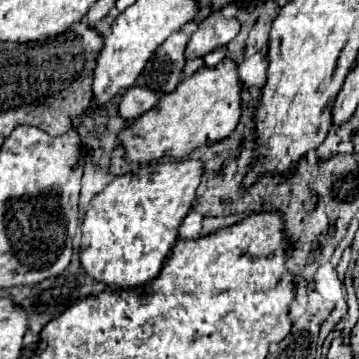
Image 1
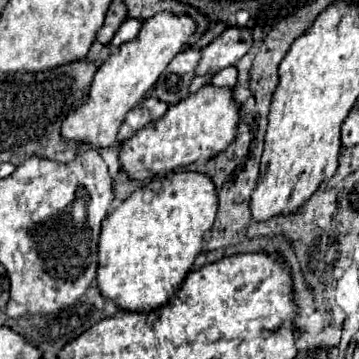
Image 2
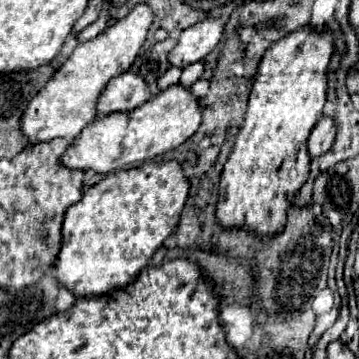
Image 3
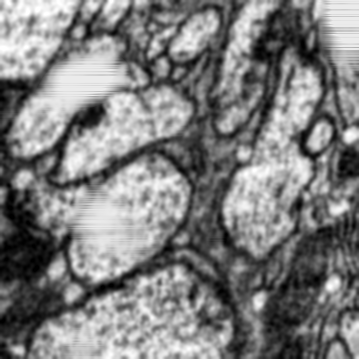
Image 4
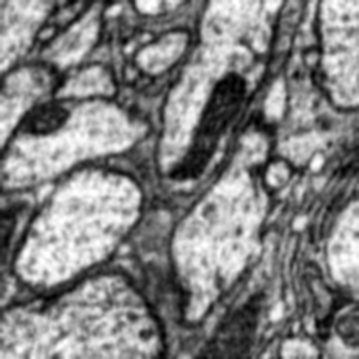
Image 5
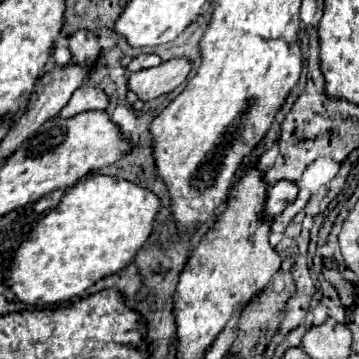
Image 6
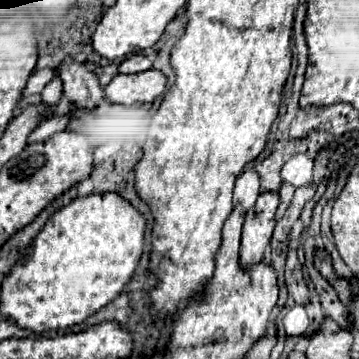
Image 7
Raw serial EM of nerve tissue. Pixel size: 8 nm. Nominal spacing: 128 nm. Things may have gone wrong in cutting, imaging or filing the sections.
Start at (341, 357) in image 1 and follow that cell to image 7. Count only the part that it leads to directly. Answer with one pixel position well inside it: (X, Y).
(329, 353)

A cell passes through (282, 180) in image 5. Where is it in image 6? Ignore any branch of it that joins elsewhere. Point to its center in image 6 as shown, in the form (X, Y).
(284, 193)

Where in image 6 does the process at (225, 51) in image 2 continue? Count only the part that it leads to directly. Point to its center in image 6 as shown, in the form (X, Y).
(149, 84)

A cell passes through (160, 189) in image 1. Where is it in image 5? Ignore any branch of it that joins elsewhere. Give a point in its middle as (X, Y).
(91, 211)

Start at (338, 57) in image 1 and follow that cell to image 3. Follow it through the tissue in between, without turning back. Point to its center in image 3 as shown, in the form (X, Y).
(273, 153)

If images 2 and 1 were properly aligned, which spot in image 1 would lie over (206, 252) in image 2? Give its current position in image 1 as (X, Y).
(176, 237)

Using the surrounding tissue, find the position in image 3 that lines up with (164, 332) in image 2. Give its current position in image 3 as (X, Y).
(137, 318)

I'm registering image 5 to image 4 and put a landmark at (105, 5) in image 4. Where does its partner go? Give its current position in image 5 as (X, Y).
(91, 2)

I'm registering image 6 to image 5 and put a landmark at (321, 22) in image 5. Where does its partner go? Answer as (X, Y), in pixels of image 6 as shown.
(332, 32)

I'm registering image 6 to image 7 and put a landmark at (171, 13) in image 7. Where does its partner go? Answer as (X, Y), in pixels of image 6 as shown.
(187, 10)

